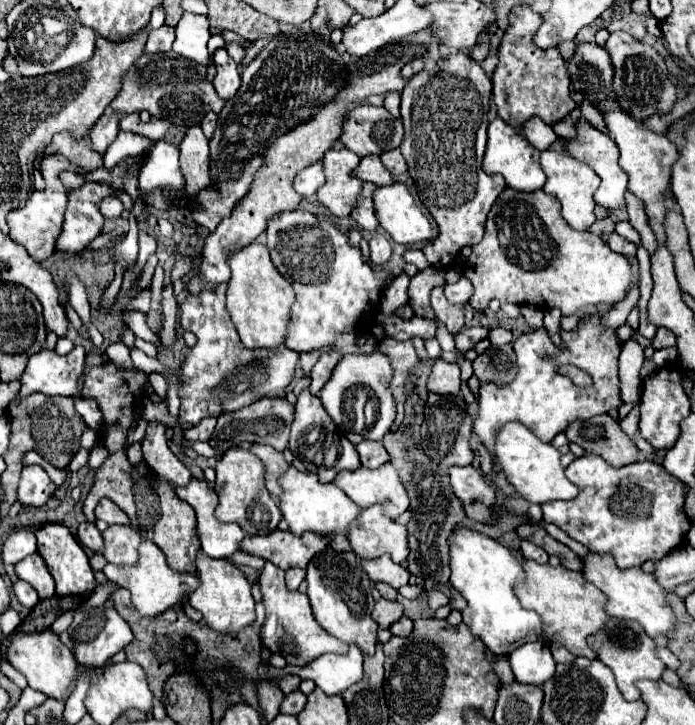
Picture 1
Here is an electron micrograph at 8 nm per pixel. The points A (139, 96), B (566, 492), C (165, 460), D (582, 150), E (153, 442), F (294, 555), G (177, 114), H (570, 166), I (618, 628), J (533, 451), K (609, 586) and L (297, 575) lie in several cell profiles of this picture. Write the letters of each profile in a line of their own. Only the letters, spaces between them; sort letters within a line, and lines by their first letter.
A G
B J
C E
D
F
H
I
K
L

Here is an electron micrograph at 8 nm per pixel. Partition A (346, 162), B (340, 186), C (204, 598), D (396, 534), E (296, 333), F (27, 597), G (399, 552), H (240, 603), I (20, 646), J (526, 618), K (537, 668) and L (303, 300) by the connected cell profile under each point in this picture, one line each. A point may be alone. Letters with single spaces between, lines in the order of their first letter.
A B
C H
D G
E L
F
I
J
K

